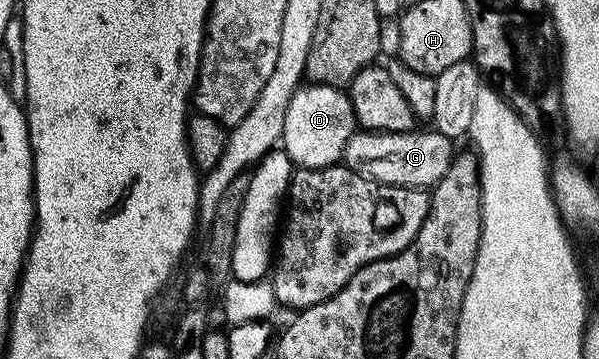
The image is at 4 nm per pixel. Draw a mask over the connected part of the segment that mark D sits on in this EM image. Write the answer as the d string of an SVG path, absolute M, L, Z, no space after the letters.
M304 84L295 92L285 115L285 131L281 148L289 155L292 166L320 169L342 162L349 139L357 131L350 96L331 85Z

